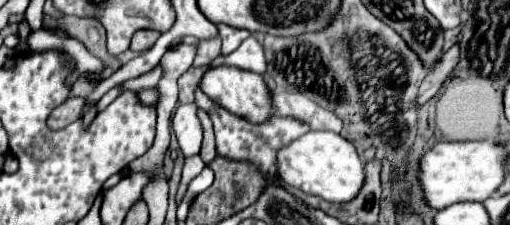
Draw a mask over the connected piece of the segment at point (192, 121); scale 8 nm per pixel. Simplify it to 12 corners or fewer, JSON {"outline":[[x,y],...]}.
{"outline":[[194,104],[180,106],[172,128],[184,158],[196,156],[202,124]]}

